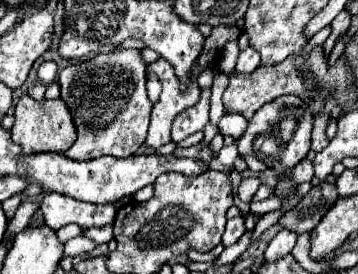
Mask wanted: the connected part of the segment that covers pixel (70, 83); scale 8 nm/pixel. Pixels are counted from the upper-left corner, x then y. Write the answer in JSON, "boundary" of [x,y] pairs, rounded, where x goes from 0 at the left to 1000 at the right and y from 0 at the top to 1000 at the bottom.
{"boundary":[[[380,179],[268,201],[251,223],[190,237],[162,274],[173,361],[212,456],[212,515],[184,551],[190,580],[251,588],[285,566],[363,573],[402,522],[425,376],[408,354],[408,230]]]}

